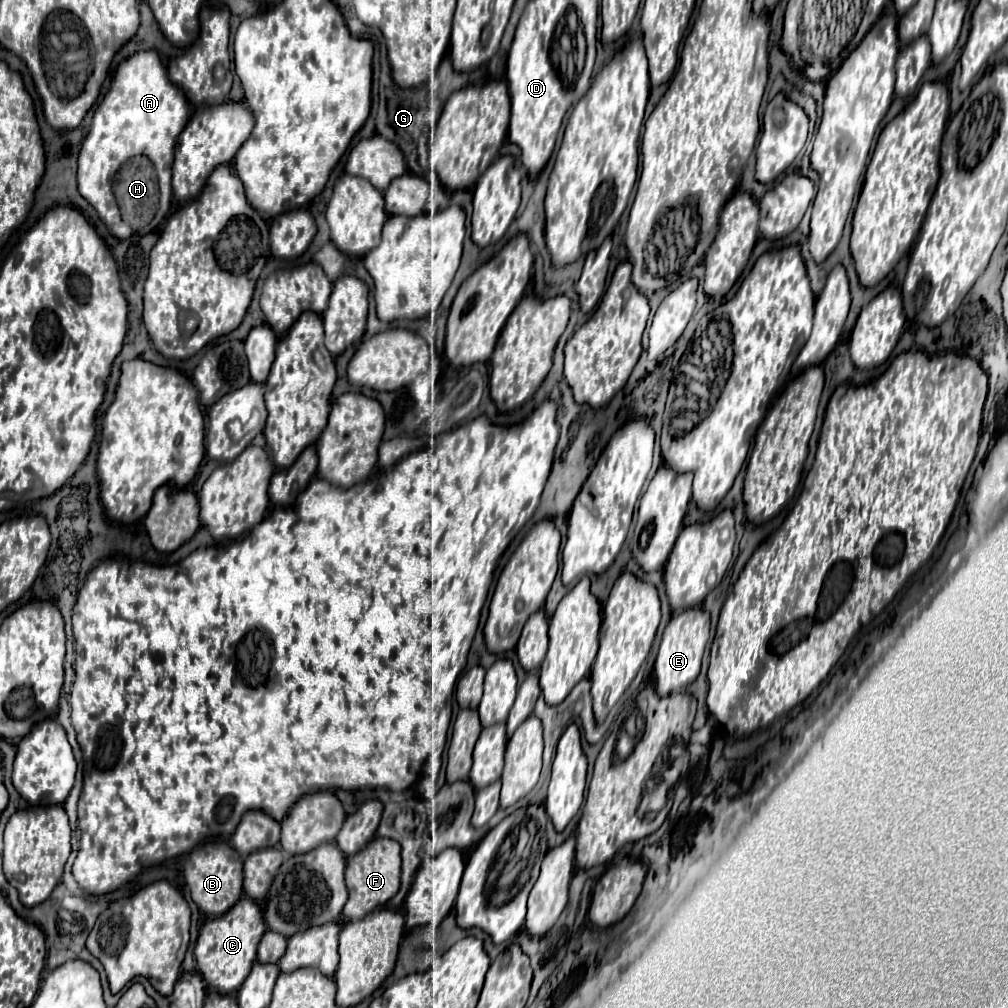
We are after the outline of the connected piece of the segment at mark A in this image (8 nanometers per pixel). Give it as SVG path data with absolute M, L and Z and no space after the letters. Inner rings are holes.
M156 50L136 52L128 60L122 60L116 68L102 104L94 112L94 120L90 132L82 144L78 158L78 190L80 194L96 208L108 230L124 240L132 236L132 230L126 222L122 222L118 214L118 206L114 204L114 194L110 192L112 178L122 162L136 154L146 154L158 174L160 184L160 208L156 214L156 228L166 218L172 200L172 162L174 162L174 146L190 118L190 104L186 96L182 96L182 88L170 84L166 76L166 68Z

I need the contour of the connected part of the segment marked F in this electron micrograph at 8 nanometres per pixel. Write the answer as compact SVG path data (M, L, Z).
M376 836L370 840L362 852L356 852L346 862L346 886L348 886L348 902L344 906L344 916L352 920L360 920L374 908L386 904L400 886L400 844L392 838Z

